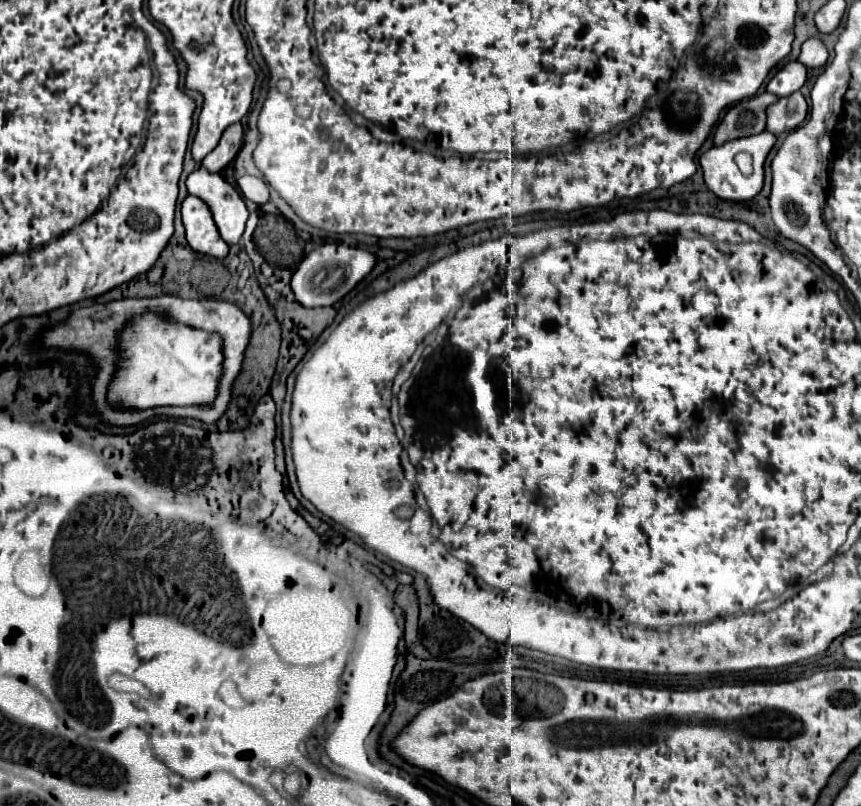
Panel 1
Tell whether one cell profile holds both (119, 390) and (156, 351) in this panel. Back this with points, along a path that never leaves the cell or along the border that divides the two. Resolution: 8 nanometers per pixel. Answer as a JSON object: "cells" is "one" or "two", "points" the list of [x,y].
{"cells":"one","points":[[142,373]]}

